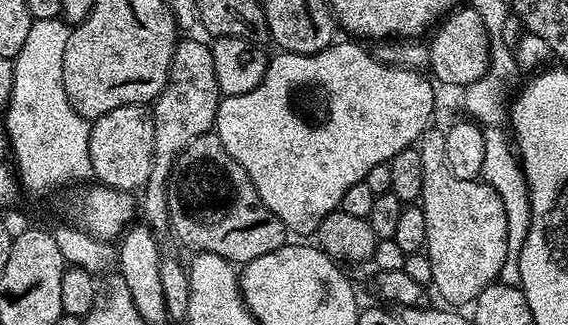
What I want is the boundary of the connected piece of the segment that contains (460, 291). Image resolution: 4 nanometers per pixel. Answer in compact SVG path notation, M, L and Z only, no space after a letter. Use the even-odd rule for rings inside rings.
M428 129L419 136L417 150L421 157L421 173L423 174L423 194L421 206L425 213L425 254L433 269L431 283L439 290L444 304L474 304L476 297L489 284L499 279L499 270L505 265L507 257L507 222L505 207L501 205L501 194L492 184L479 179L462 179L453 177L449 165L445 161L445 134L442 130Z

